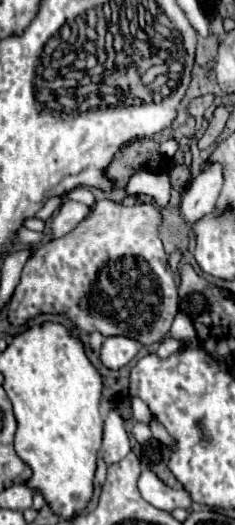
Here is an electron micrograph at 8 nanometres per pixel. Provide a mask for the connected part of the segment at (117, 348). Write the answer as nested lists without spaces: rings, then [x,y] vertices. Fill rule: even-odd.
[[[116,335],[116,337],[106,337],[102,349],[100,349],[100,359],[108,369],[120,369],[124,367],[136,353],[140,351],[140,343],[124,337],[124,335]]]

